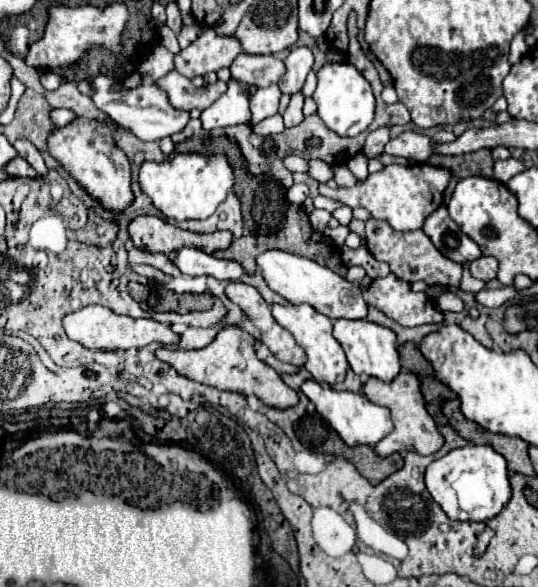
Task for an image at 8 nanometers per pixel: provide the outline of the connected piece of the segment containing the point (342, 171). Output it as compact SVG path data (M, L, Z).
M345 163L335 165L335 177L333 179L339 187L353 187L357 183L357 177L351 173L351 169Z

